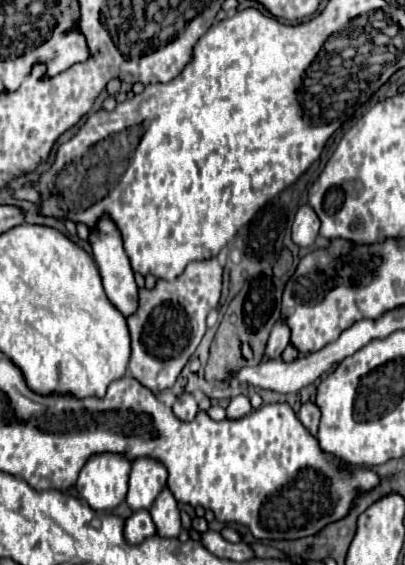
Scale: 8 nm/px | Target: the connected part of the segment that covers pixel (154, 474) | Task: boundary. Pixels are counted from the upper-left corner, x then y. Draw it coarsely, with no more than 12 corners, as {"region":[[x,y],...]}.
{"region":[[148,457],[134,461],[126,495],[132,511],[150,509],[168,473]]}

